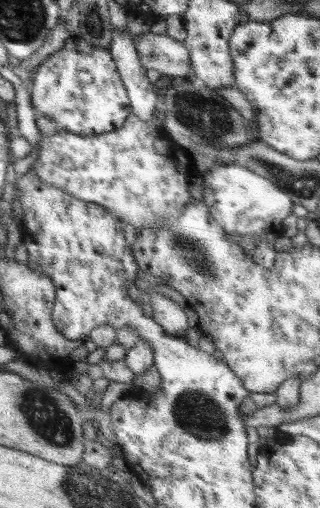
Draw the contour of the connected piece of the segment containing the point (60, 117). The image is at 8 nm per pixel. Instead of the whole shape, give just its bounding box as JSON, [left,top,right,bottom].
[29,41,132,136]

